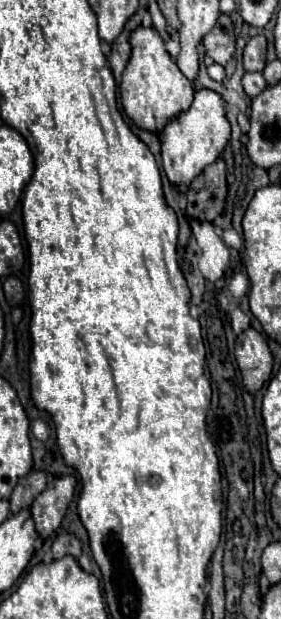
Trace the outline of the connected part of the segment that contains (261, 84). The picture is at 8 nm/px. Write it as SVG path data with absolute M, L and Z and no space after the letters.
M245 73L243 75L243 89L249 97L257 97L257 93L261 93L261 89L265 89L265 79L261 73Z

